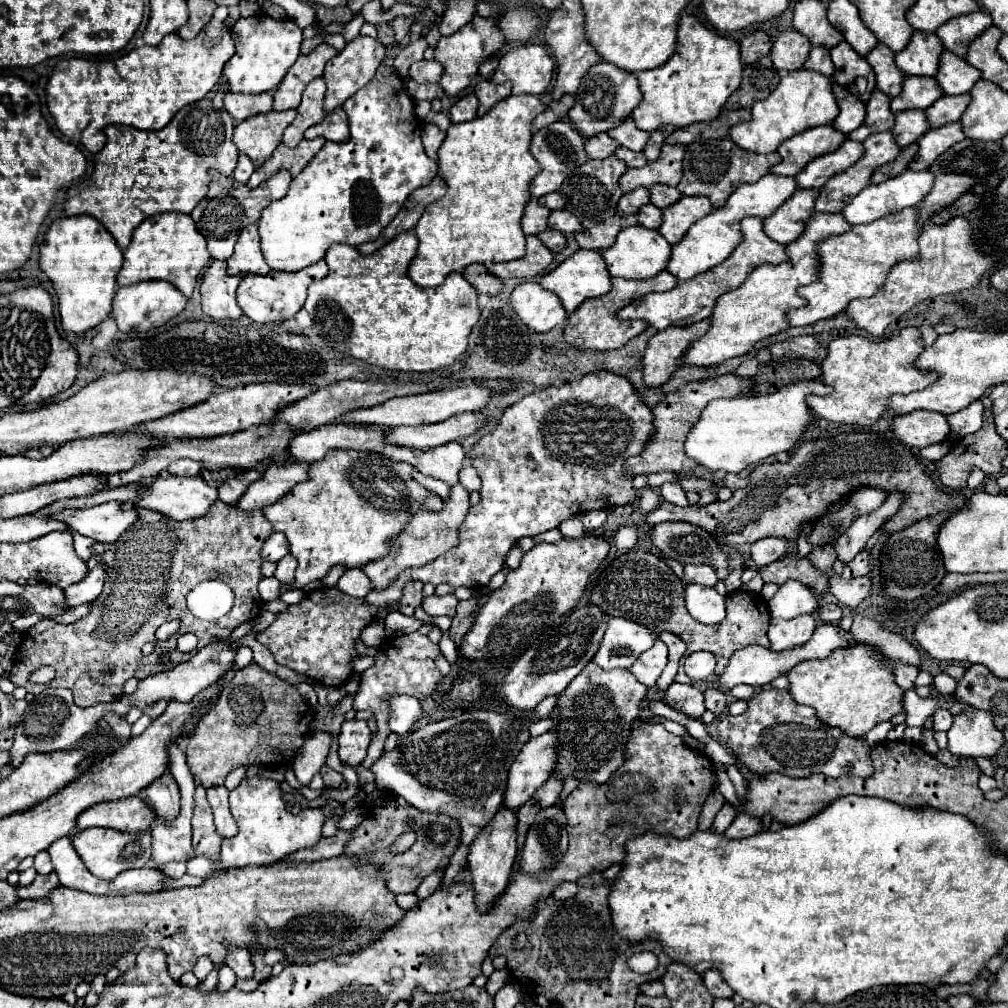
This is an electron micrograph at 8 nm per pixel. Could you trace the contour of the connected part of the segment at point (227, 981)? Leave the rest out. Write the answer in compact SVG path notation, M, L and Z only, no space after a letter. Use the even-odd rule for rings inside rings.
M223 964L223 966L219 968L219 984L217 984L217 988L229 990L229 986L233 986L235 980L237 980L237 976L233 974L233 970L229 970L229 966Z

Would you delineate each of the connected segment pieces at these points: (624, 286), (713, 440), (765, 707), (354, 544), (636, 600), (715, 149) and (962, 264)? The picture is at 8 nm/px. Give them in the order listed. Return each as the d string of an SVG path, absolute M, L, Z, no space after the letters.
M663 270L661 274L647 278L647 280L625 280L625 278L611 278L611 292L607 296L599 296L599 298L587 298L575 312L569 314L565 330L563 330L563 338L565 342L577 346L579 350L611 350L611 348L621 348L627 340L631 340L633 336L637 336L639 332L645 330L645 322L641 320L617 320L617 310L623 308L625 304L633 302L635 298L641 298L645 294L651 292L665 292L671 290L677 280Z
M801 380L779 388L765 396L739 396L711 400L691 426L685 440L685 454L707 470L741 472L747 464L755 464L777 452L789 452L801 438L805 426L813 420L805 404L807 394L829 394L831 388L819 380Z
M761 690L761 692L757 692L749 700L749 708L743 714L739 714L739 716L725 714L725 716L719 718L717 734L719 734L719 740L727 746L727 750L747 770L751 770L755 774L781 772L781 774L793 776L793 778L807 778L815 772L821 772L825 776L837 778L837 776L843 776L843 774L869 776L873 772L871 762L869 762L871 748L865 744L863 738L855 740L855 738L849 738L847 734L841 734L841 730L837 730L837 728L825 726L823 722L819 722L813 708L799 706L795 700L791 700L789 690Z
M335 450L325 458L325 462L313 462L309 472L309 482L295 486L281 502L263 508L267 520L273 524L275 532L283 532L289 540L289 550L297 558L299 566L295 570L295 582L283 584L281 594L289 590L301 590L305 584L323 580L333 566L345 568L361 568L369 562L381 560L393 548L393 538L403 534L407 522L411 520L413 512L429 510L441 512L443 500L421 486L413 478L413 466L409 462L397 462L385 458L377 452L353 452L353 450Z
M629 550L615 560L607 564L607 568L597 576L597 582L591 586L589 602L597 606L601 612L615 616L615 618L627 618L637 624L643 624L651 632L671 632L685 640L687 651L680 660L677 673L677 682L691 684L684 671L684 661L691 652L697 650L707 650L717 658L717 668L715 676L721 676L729 664L729 658L733 652L747 648L751 644L759 644L769 648L771 642L767 638L767 628L769 628L769 608L767 602L761 594L757 592L747 592L747 590L737 590L729 594L727 602L727 618L717 624L717 626L705 626L699 624L697 620L691 618L691 614L685 608L685 586L679 576L655 554L645 552L645 550Z
M729 136L717 138L717 140L697 140L685 146L685 158L683 158L683 178L677 186L677 190L685 196L707 196L713 204L713 208L721 208L729 194L739 184L745 182L757 182L761 176L769 172L769 166L777 164L781 158L777 152L771 154L755 154L749 150L739 148Z
M961 216L951 218L947 224L941 226L927 222L917 234L917 244L919 244L919 256L913 260L897 262L897 266L889 270L885 284L877 294L873 294L871 298L851 300L847 304L845 314L867 334L883 336L885 328L891 322L895 322L903 312L911 310L915 304L927 298L973 288L995 262L993 258L983 256L977 250L975 242L971 240L971 226Z

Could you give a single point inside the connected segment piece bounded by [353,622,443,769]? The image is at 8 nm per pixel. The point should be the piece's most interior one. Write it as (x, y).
(407, 664)

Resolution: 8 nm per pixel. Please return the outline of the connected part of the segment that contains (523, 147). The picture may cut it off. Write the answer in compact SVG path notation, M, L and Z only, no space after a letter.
M507 96L497 102L485 116L473 118L465 124L453 124L447 130L447 138L439 148L439 176L447 184L447 194L429 204L415 226L419 240L417 254L409 266L409 278L421 288L435 288L443 284L443 278L451 272L463 272L469 264L489 264L517 260L525 254L525 234L521 230L521 216L525 204L531 200L527 190L533 176L541 170L539 162L529 152L533 134L533 118L543 110L539 96Z

